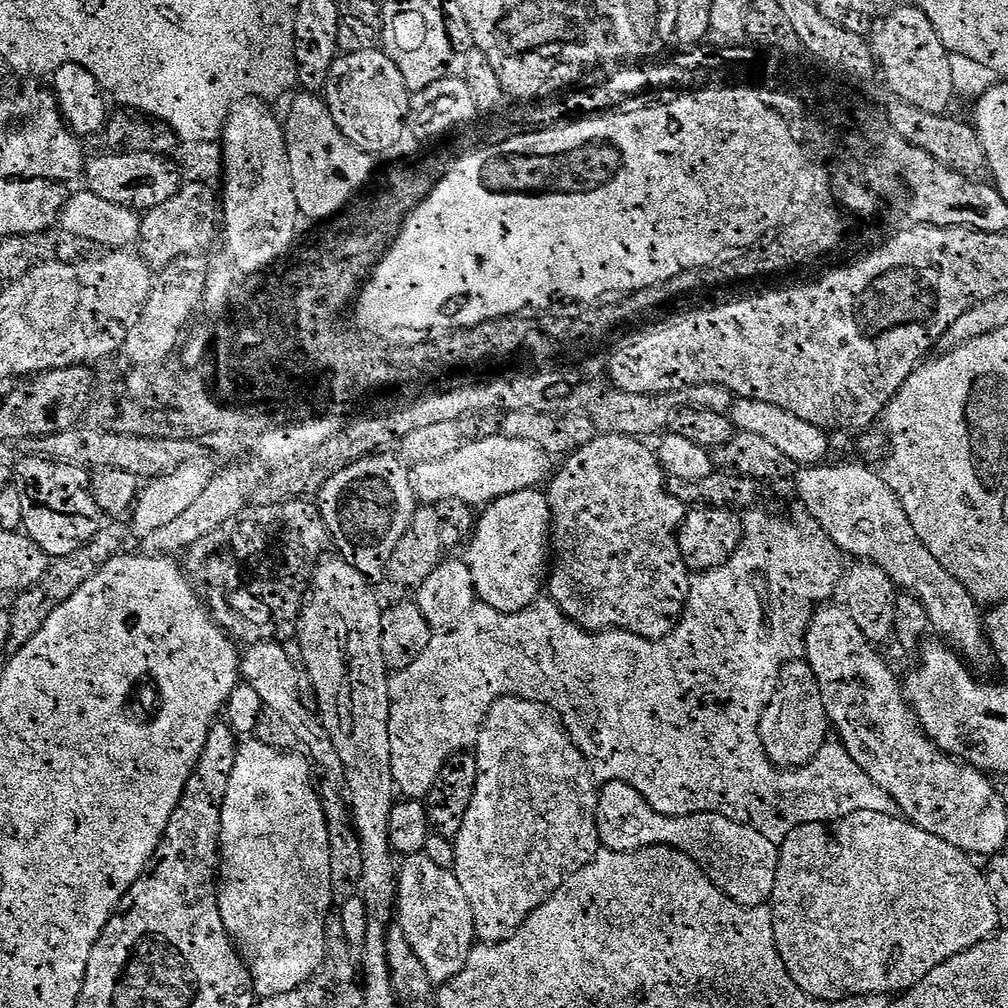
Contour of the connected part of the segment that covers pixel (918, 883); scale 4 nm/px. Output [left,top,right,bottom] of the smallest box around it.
[770,810,1002,1000]

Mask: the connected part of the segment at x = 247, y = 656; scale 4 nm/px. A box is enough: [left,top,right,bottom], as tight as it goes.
[241,641,340,768]

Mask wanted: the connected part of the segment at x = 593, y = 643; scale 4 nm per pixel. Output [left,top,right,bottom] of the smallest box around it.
[388,522,846,824]

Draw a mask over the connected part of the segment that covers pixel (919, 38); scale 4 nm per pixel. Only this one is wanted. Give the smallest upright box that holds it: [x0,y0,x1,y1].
[870,6,958,116]

